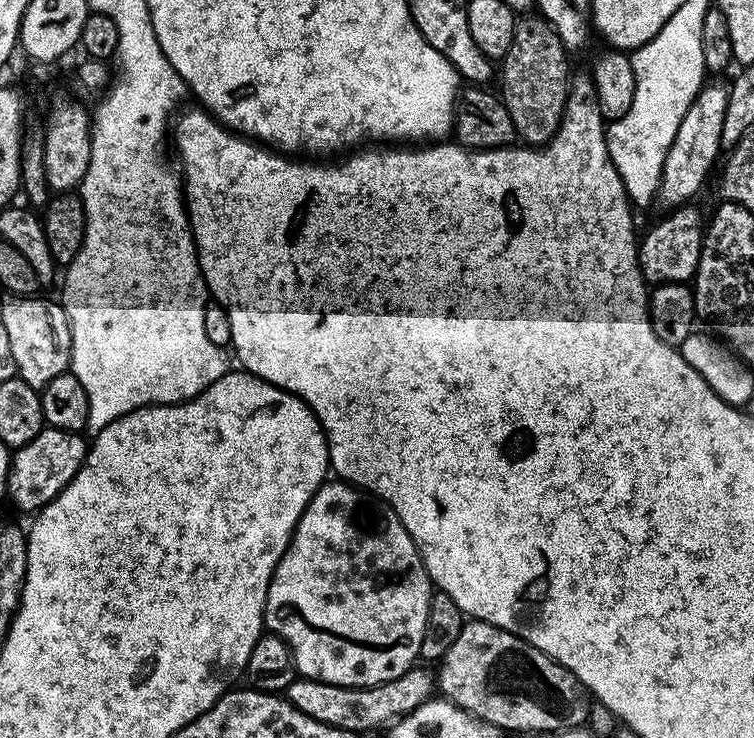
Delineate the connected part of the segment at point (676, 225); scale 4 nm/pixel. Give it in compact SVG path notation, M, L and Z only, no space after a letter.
M691 203L683 204L681 208L673 208L649 230L641 235L638 240L640 253L640 272L644 275L649 285L657 284L688 284L695 277L698 270L698 262L704 245L704 233L706 231L705 217L700 217L700 212Z

